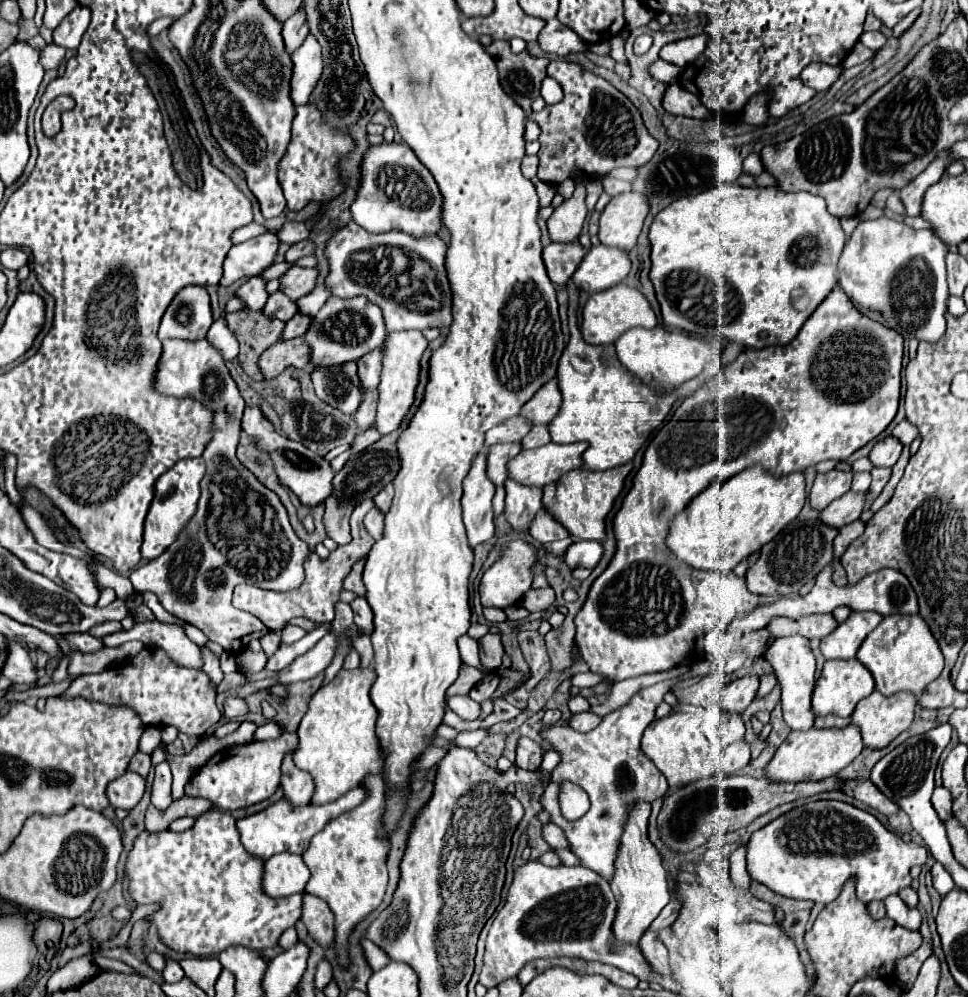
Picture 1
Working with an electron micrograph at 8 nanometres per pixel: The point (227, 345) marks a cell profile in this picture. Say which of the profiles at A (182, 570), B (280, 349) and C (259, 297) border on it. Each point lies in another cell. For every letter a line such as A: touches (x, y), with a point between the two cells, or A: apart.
A: touches (216, 349)
B: apart
C: apart

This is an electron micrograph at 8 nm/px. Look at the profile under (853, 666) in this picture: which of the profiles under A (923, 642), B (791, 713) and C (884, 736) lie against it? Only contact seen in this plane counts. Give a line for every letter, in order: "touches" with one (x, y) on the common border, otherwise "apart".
A: touches (868, 670)
B: touches (811, 698)
C: touches (860, 700)

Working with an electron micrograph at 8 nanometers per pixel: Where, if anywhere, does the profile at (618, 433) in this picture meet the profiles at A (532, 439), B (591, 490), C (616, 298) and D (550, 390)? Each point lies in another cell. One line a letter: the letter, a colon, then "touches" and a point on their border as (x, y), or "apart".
A: touches (549, 433)
B: touches (607, 468)
C: touches (589, 342)
D: touches (561, 397)

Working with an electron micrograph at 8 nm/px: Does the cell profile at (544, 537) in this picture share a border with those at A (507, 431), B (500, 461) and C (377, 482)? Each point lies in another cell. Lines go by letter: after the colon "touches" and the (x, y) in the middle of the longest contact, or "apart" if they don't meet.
A: apart
B: apart
C: apart

